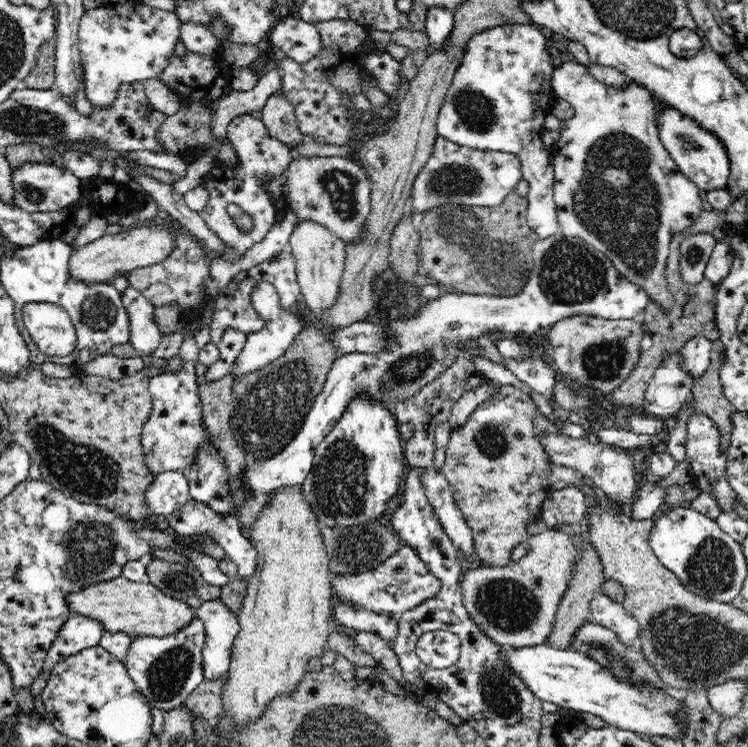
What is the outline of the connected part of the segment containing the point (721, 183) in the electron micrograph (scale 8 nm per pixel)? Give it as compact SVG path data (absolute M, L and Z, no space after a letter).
M670 106L658 114L657 131L661 143L677 167L686 178L694 181L702 192L726 187L730 174L730 159L718 136L706 131L706 128L698 126L694 120L686 118L682 112Z

